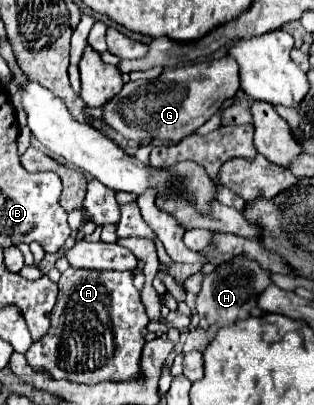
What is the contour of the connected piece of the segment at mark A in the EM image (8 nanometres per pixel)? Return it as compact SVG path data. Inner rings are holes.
M68 268L58 280L58 300L50 314L50 332L40 342L34 342L26 352L26 360L34 370L46 370L56 380L70 380L76 384L98 384L104 380L124 382L140 372L140 354L144 346L142 328L148 326L148 316L140 300L140 292L132 284L134 274L116 270L82 270Z

